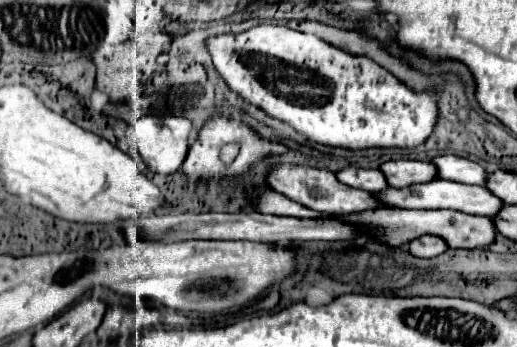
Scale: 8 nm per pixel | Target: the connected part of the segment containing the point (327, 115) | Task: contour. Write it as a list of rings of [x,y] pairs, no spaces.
[[[256,26],[242,34],[222,34],[208,40],[216,70],[226,86],[244,102],[258,106],[266,116],[290,124],[306,140],[346,150],[362,148],[414,148],[426,142],[438,124],[438,90],[416,92],[368,56],[354,56],[314,34],[286,26]]]

